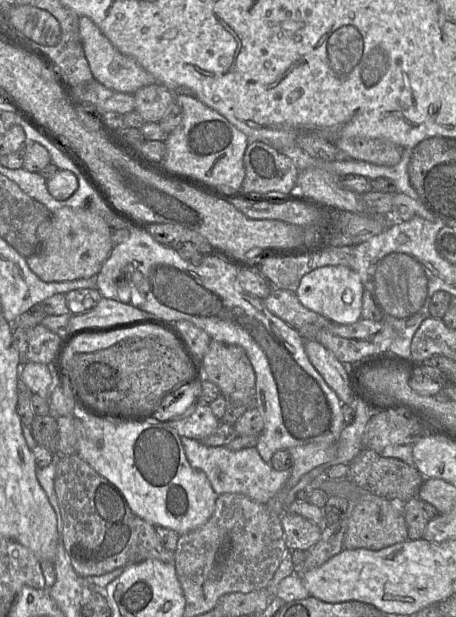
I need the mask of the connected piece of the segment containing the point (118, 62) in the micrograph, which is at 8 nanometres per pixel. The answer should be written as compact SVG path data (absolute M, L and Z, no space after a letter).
M86 16L79 17L79 32L84 55L93 77L105 87L117 92L134 94L144 86L159 83L136 60L117 50L90 18Z

